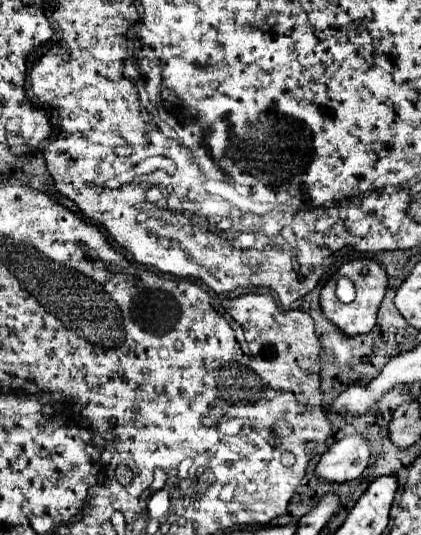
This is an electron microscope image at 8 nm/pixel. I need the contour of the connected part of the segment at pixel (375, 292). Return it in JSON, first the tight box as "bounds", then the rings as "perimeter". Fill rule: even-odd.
{"bounds":[320,258,388,336],"perimeter":[[[358,258],[358,260],[352,260],[352,262],[346,262],[322,288],[322,294],[320,294],[320,306],[322,306],[322,312],[324,316],[334,324],[338,326],[346,336],[358,336],[358,334],[368,334],[374,326],[376,326],[376,314],[378,314],[378,308],[380,308],[380,302],[386,294],[386,286],[388,286],[388,274],[384,270],[384,266],[376,260],[370,260],[370,258]],[[340,276],[346,276],[352,280],[354,288],[356,288],[356,300],[350,302],[350,304],[344,304],[336,298],[336,282]]]}

